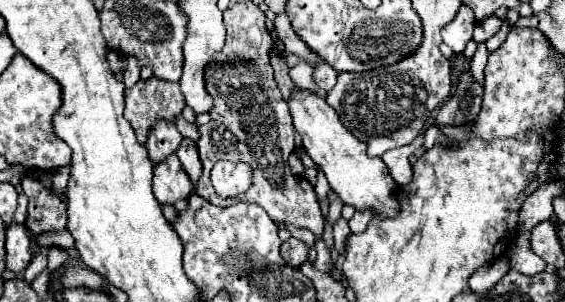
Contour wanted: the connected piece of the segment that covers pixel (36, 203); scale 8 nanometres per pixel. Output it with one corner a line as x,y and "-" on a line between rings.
25,177
21,181
21,185
23,185
23,193
29,199
27,229
35,235
39,235
43,231
65,229
65,219
67,219
65,197
55,195
53,191
45,189
33,177

